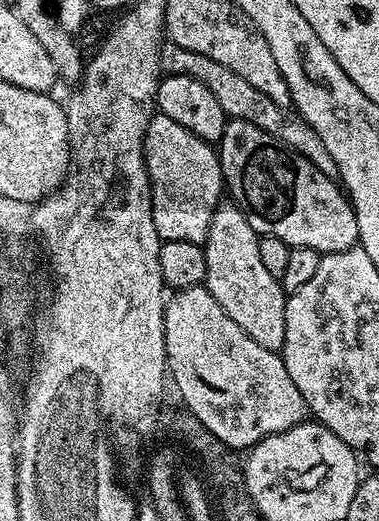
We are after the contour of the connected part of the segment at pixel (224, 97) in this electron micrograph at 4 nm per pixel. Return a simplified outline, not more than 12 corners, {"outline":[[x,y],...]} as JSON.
{"outline":[[165,41],[165,75],[195,77],[229,119],[263,129],[339,180],[327,145],[300,115],[239,73]]}

